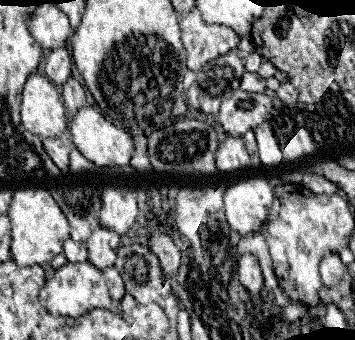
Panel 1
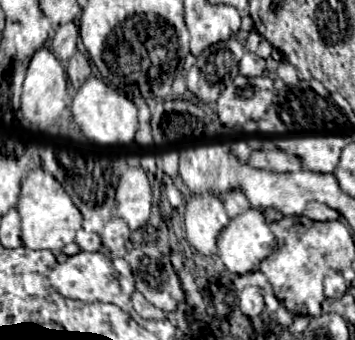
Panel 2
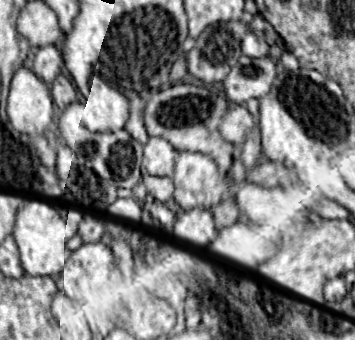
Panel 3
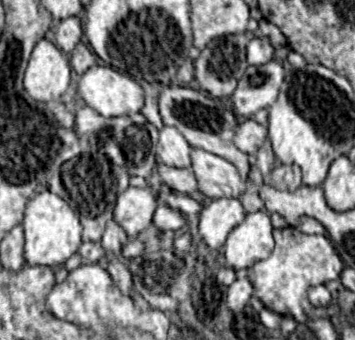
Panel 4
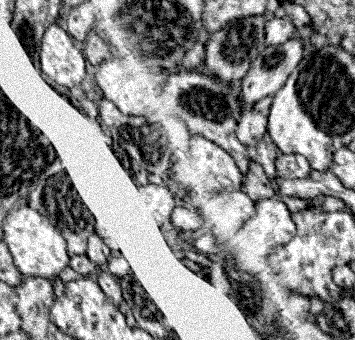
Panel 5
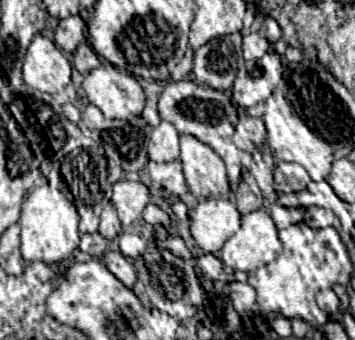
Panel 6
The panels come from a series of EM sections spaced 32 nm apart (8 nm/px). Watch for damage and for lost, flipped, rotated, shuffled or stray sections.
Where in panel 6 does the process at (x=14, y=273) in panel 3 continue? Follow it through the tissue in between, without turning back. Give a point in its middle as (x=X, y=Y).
(x=9, y=248)

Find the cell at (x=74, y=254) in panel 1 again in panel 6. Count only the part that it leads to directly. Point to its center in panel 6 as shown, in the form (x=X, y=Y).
(x=95, y=245)

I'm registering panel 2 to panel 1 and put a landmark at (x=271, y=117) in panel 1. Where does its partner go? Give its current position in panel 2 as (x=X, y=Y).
(x=274, y=104)

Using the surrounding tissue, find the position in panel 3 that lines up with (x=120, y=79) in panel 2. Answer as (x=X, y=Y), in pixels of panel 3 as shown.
(x=112, y=73)

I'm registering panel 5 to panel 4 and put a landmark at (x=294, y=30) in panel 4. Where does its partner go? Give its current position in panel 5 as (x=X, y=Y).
(x=319, y=10)

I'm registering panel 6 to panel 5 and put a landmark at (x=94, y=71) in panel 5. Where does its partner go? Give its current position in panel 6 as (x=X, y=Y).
(x=80, y=78)

